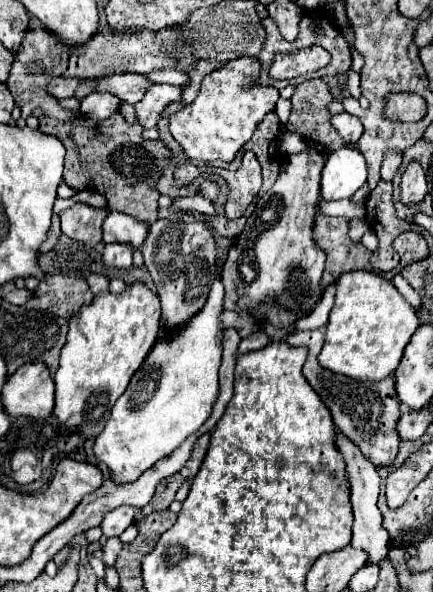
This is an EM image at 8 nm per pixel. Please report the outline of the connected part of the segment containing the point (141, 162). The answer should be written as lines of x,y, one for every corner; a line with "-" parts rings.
119,112
101,122
85,116
79,116
75,122
59,122
43,116
39,120
39,130
57,136
67,148
63,178
71,188
79,192
87,188
97,190
107,196
109,210
125,212
139,222
153,224
159,220
159,192
153,186
161,176
161,170
169,164
171,150
161,142
143,140
143,128
139,124
125,122

